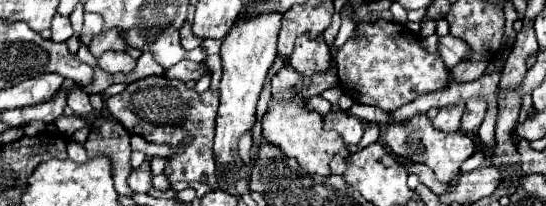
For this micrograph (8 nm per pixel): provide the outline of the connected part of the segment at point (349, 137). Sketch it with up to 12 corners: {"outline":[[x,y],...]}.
{"outline":[[349,113],[325,119],[347,145],[363,137],[361,119]]}

